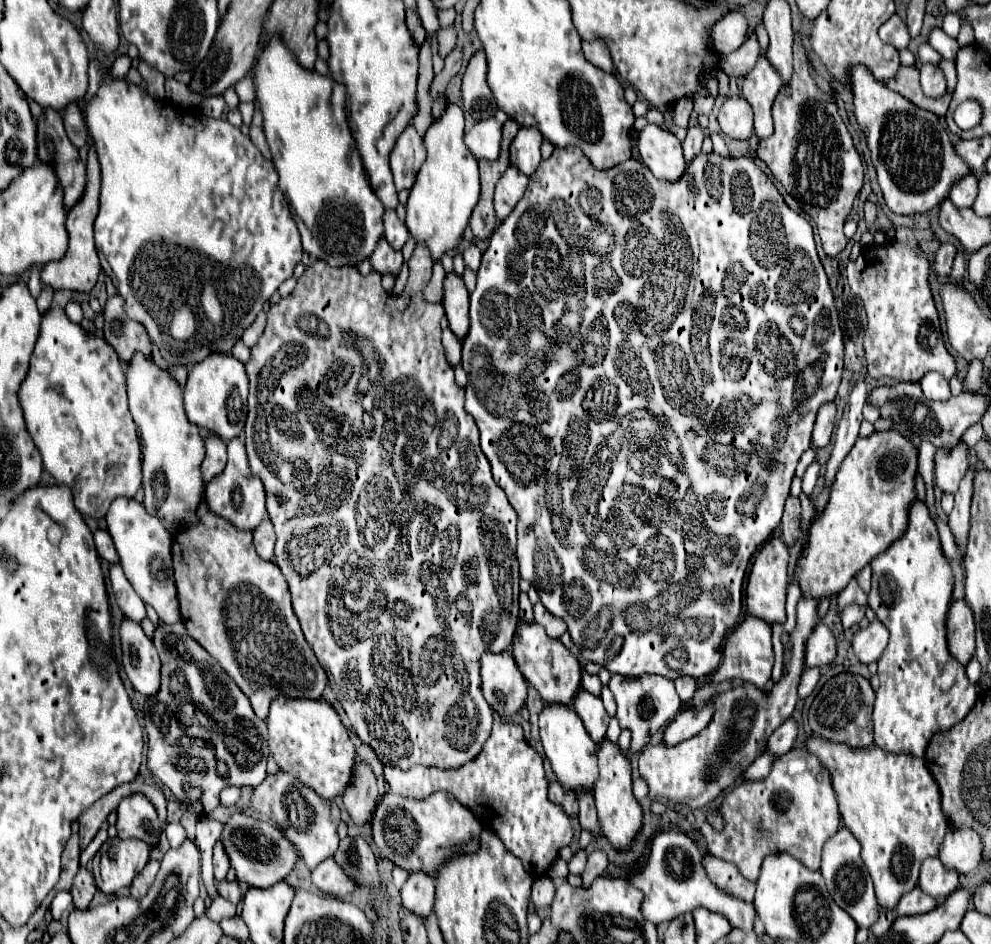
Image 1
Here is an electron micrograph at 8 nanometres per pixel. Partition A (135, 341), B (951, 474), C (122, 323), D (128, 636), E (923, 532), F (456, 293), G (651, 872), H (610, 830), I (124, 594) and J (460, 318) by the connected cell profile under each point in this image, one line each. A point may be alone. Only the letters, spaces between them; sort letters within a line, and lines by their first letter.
A C
B
D
E
F J
G
H
I

